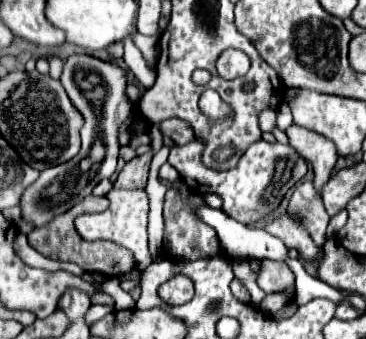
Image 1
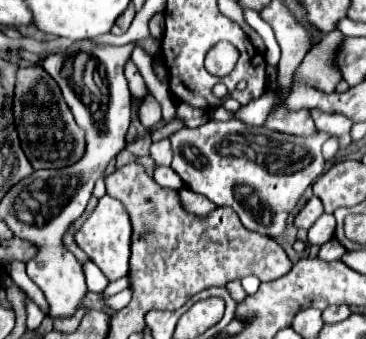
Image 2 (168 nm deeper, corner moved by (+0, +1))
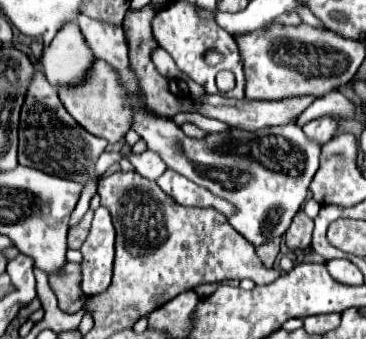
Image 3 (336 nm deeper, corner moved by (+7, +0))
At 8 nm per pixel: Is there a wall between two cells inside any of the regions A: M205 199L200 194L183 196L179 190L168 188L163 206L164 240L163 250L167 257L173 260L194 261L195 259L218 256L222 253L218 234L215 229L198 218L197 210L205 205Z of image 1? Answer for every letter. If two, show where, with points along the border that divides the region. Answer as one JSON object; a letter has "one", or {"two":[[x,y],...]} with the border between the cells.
{"A":"one"}

